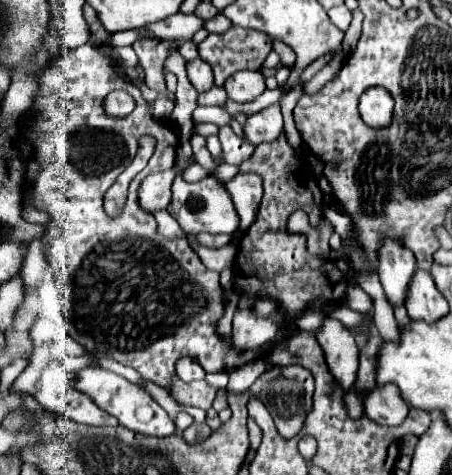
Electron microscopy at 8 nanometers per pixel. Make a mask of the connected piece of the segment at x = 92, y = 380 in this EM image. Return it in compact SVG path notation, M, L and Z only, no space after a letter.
M83 369L83 371L71 375L71 385L77 391L89 395L101 409L115 415L123 427L127 427L135 433L143 433L143 435L151 435L151 437L167 437L167 435L175 433L173 419L167 415L167 411L161 405L155 403L155 399L145 389L129 383L127 379L123 379L111 371Z

